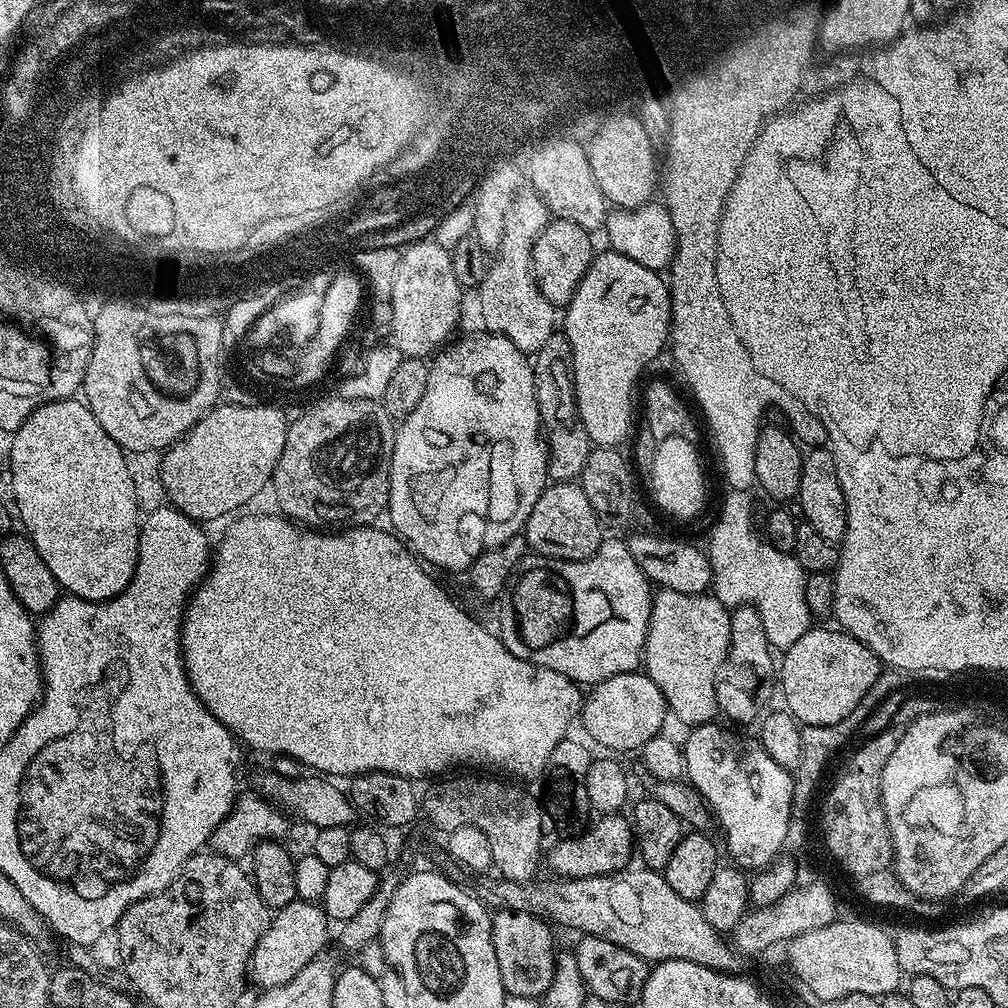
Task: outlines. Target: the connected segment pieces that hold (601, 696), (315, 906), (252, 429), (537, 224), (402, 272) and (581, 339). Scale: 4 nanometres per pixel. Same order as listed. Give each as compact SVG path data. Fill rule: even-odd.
M643 671L619 672L617 676L606 678L600 684L595 685L591 689L592 692L583 697L582 700L582 720L584 716L584 728L601 744L604 748L609 748L609 753L620 754L616 752L632 752L643 749L646 742L650 742L650 738L661 735L664 724L664 716L666 717L666 705L662 690L658 690L658 686Z
M299 898L291 900L273 915L266 934L262 934L258 946L252 951L251 979L256 979L261 989L290 982L290 978L294 978L294 974L298 974L306 962L317 959L323 953L320 951L328 940L328 927L328 915L319 903Z
M223 408L203 423L198 421L181 440L171 444L159 457L160 484L168 495L167 503L197 522L220 520L223 516L231 517L239 513L243 504L250 503L263 488L269 487L278 466L278 458L282 458L282 446L286 446L287 433L288 429L284 427L280 416L268 409Z
M501 186L491 188L486 194L482 194L475 211L474 236L475 239L477 236L476 240L490 265L484 281L478 286L480 316L484 319L483 327L487 331L510 338L510 342L514 342L514 346L518 346L518 350L525 354L535 354L542 346L542 342L546 342L546 338L550 338L550 334L558 328L557 309L553 308L550 302L546 302L546 298L542 298L536 280L532 277L532 247L540 231L548 225L550 213L542 209L536 197L531 197L529 192L508 191L506 187Z
M433 238L409 244L400 253L388 301L393 307L390 340L405 357L431 357L449 339L447 336L460 320L462 289L454 274L452 255L451 251L438 246Z
M604 250L604 253L593 255L592 265L586 270L574 298L562 312L562 331L564 337L570 342L572 351L572 381L576 387L576 409L582 418L582 426L586 426L586 434L592 439L593 445L598 448L620 448L623 440L627 438L628 431L632 428L632 395L636 392L636 383L640 375L648 368L648 363L659 354L664 348L664 343L669 343L672 329L672 293L665 277L659 272L634 262L634 258L626 258L622 254L611 250Z

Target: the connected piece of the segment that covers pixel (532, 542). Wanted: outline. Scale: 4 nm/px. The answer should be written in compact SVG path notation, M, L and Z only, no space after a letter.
M555 481L544 489L527 520L523 535L529 549L557 560L584 560L597 552L602 522L594 514L585 491L575 481Z

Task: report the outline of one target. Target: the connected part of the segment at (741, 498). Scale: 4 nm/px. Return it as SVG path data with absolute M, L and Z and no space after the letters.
M732 490L716 516L712 537L706 543L712 567L712 587L716 599L733 610L748 604L761 615L768 643L773 649L787 650L813 627L814 618L806 606L806 572L797 566L793 553L774 550L752 521L752 492Z

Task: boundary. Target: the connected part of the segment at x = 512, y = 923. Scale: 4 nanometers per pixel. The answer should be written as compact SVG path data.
M506 908L492 916L494 958L498 958L498 974L502 974L502 986L507 995L540 998L548 991L556 977L558 951L551 930L549 921L529 912Z

